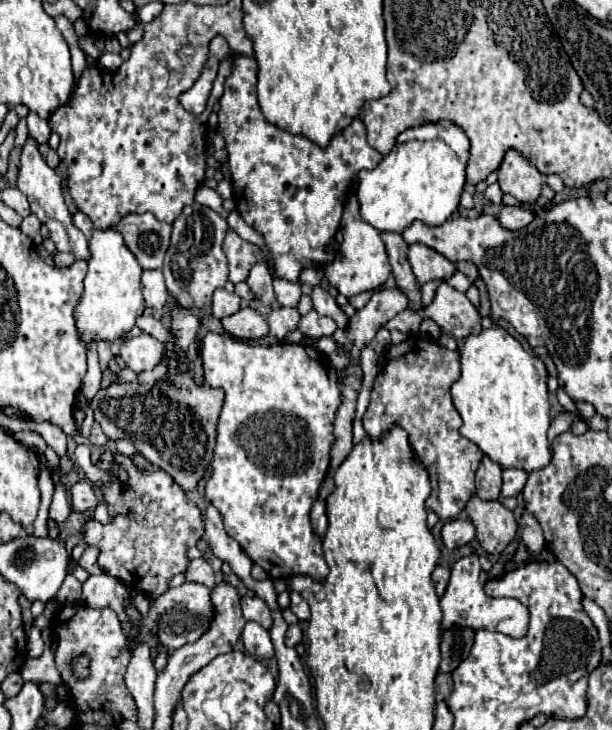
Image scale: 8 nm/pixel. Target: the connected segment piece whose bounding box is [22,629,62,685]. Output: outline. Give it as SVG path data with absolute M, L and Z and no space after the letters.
M42 629L42 637L44 637L44 655L38 657L38 659L26 659L24 663L24 681L32 681L32 683L44 683L44 681L50 681L54 685L62 685L62 679L60 679L60 673L54 665L54 649L56 649L56 643L50 635L50 629Z

